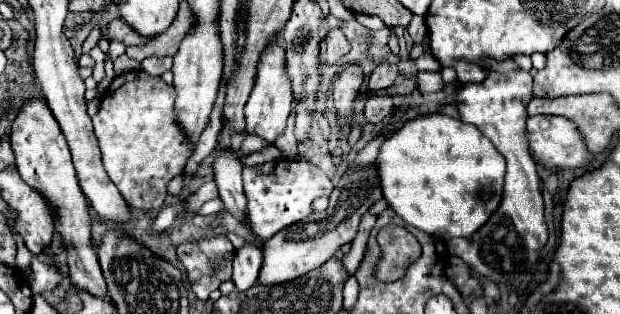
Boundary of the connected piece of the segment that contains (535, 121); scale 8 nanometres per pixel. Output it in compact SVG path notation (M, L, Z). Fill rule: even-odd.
M530 116L528 126L526 126L526 134L528 134L530 152L532 152L534 160L544 162L548 168L574 170L574 168L584 168L592 160L592 154L586 148L582 132L568 118L562 118L562 116Z

